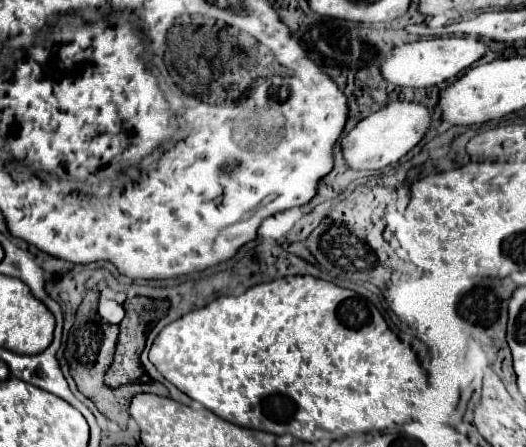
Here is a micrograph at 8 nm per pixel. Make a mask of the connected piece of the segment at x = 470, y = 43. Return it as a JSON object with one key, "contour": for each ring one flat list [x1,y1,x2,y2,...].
{"contour":[[436,37,436,39,420,39,414,43,404,43,394,47,388,57,380,65,382,77,396,87,432,87,440,85,448,79,458,77,464,69,468,69,474,61,478,61,486,53,486,47,480,39,472,37]]}

